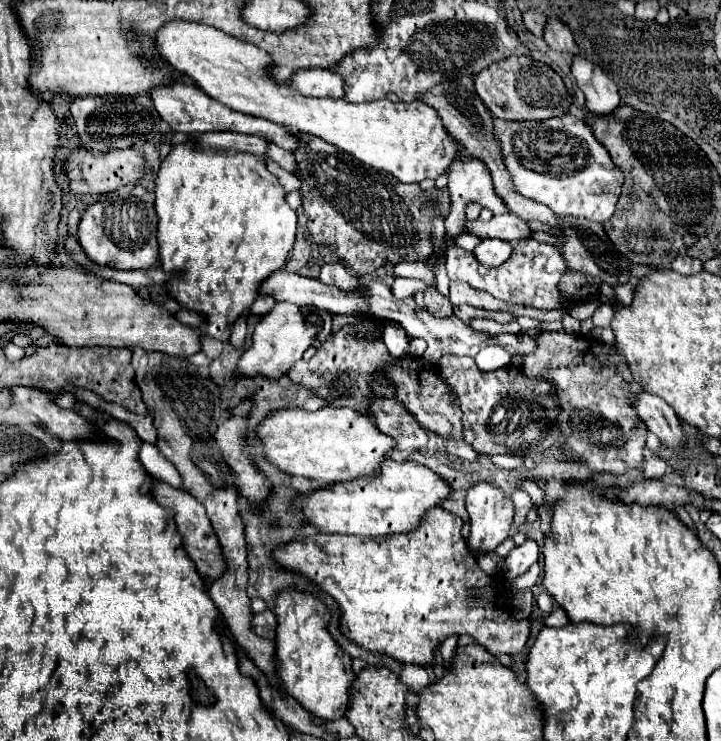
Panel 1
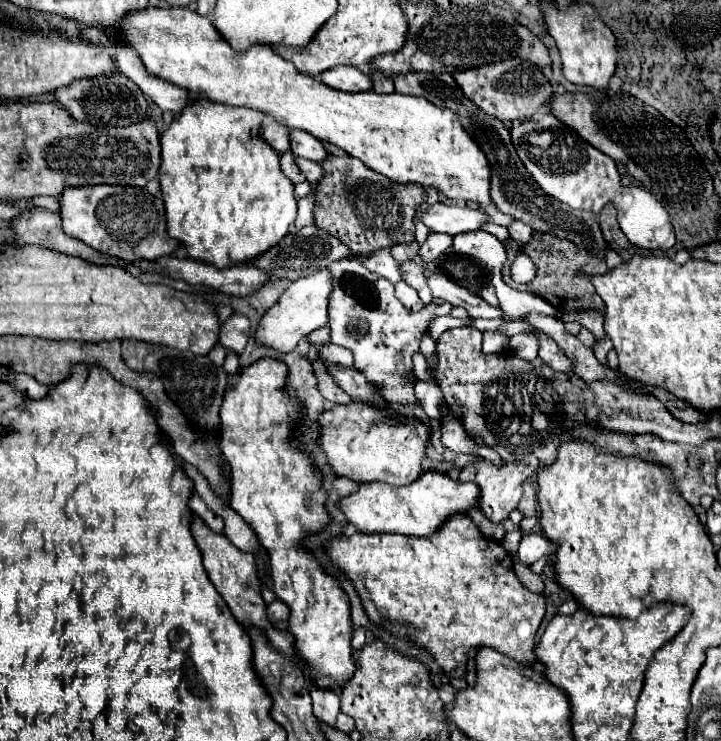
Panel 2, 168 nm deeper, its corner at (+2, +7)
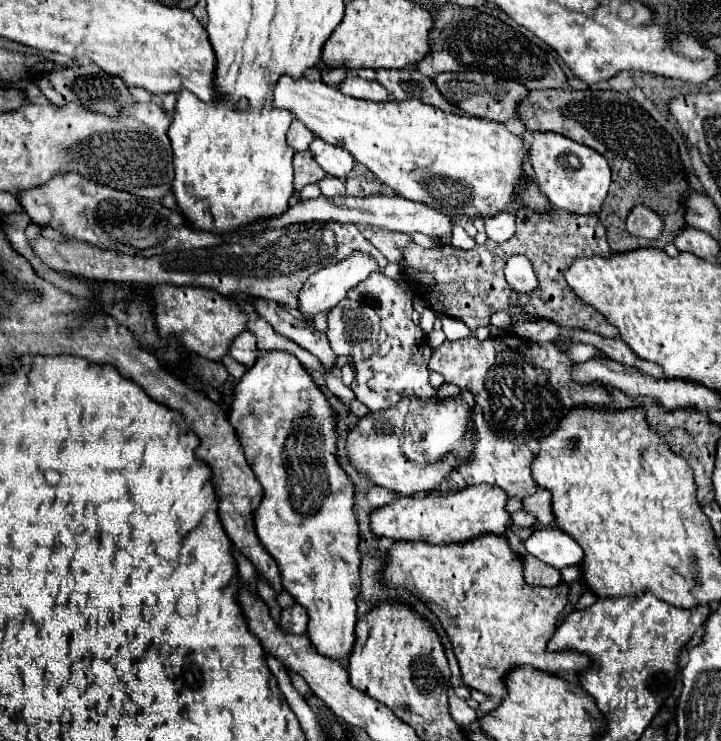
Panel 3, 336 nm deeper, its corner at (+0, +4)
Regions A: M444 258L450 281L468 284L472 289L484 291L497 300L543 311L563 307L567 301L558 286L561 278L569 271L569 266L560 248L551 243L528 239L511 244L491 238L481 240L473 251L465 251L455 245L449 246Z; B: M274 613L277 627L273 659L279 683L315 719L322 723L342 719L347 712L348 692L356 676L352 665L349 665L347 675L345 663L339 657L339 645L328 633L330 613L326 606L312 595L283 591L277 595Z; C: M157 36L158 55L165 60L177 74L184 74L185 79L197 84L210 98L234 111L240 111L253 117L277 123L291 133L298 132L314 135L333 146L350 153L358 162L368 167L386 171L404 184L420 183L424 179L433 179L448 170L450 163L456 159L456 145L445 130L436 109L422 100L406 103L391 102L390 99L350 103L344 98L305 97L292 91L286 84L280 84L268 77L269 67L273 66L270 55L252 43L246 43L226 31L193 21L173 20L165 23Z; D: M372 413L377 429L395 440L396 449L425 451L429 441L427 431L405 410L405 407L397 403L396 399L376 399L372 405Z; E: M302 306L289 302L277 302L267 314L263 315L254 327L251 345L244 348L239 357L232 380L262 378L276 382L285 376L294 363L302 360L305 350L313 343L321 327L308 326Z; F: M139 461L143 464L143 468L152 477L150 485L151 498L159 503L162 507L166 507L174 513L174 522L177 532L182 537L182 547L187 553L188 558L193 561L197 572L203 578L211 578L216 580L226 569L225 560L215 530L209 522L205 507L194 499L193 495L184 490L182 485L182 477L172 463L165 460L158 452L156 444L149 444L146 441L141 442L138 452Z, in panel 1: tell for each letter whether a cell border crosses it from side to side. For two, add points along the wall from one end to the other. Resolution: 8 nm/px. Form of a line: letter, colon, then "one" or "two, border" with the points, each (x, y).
A: two, border (514, 244), (506, 260), (499, 265), (491, 267), (480, 262), (472, 251)
B: one
C: one
D: one
E: one
F: two, border (152, 477), (161, 478), (173, 486), (183, 489)

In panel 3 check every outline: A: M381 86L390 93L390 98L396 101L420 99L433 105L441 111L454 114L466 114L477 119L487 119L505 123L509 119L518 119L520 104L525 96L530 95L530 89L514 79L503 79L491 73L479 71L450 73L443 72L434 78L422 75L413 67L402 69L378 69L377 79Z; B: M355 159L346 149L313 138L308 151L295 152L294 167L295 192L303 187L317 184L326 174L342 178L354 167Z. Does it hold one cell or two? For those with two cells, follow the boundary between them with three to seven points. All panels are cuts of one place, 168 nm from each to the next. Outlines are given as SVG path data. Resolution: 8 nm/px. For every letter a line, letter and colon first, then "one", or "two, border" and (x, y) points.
A: two, border (434, 78), (436, 87), (462, 113)
B: two, border (309, 149), (312, 158), (326, 173)

